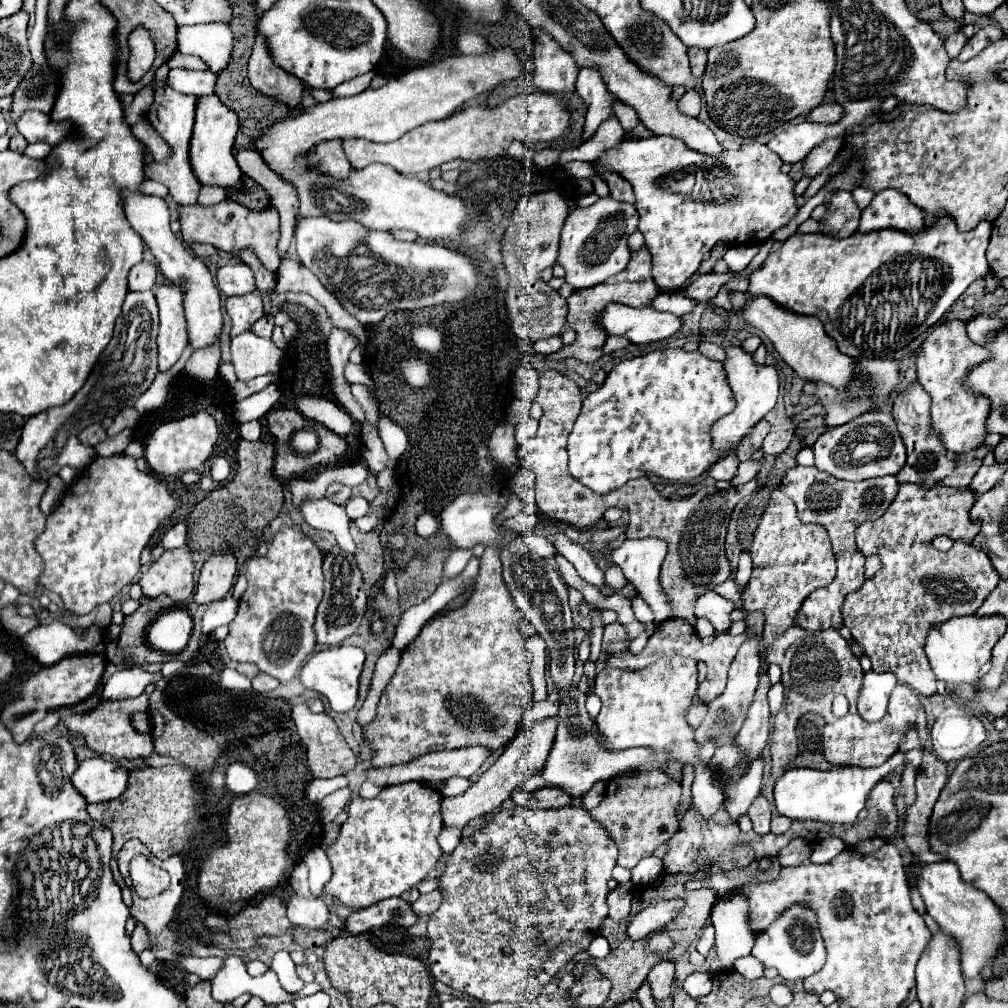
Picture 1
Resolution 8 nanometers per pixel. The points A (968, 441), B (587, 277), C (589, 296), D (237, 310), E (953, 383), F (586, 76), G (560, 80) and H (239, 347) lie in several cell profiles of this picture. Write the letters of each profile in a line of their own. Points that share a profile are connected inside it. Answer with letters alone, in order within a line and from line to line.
A E
B
C
D
F
G
H

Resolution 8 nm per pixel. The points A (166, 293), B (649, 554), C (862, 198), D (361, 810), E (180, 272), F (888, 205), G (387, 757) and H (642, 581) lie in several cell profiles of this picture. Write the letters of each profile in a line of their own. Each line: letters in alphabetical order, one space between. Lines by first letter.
A
B H
C
D
E
F
G

